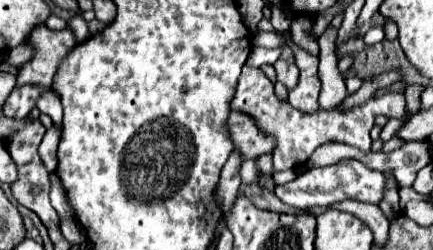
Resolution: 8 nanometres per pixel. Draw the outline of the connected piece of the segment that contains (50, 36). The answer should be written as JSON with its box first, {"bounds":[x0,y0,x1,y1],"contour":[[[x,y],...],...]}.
{"bounds":[18,25,76,87],"contour":[[[40,25],[36,31],[32,31],[28,41],[34,45],[36,53],[34,59],[18,71],[18,83],[38,83],[48,87],[52,85],[56,69],[62,63],[60,59],[64,59],[76,47],[76,35],[68,27],[62,31],[50,31],[46,25]]]}

